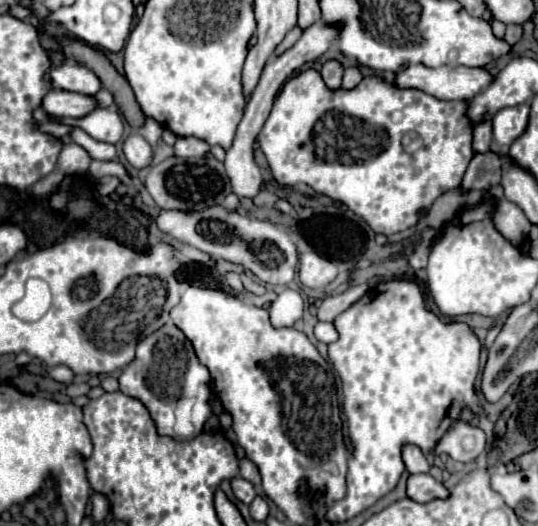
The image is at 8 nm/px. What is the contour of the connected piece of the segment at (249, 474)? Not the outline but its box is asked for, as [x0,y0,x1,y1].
[240,458,260,488]

